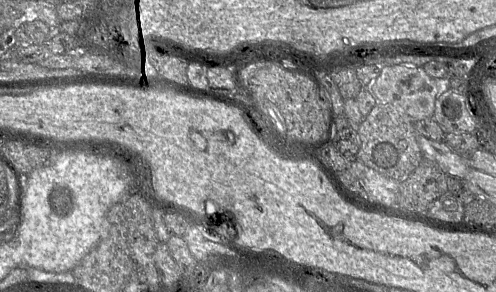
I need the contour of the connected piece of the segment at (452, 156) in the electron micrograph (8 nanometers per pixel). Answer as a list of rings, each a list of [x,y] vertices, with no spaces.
[[[418,134],[417,142],[424,159],[435,162],[447,176],[464,178],[467,175],[469,166],[466,161],[444,141],[434,141]]]

